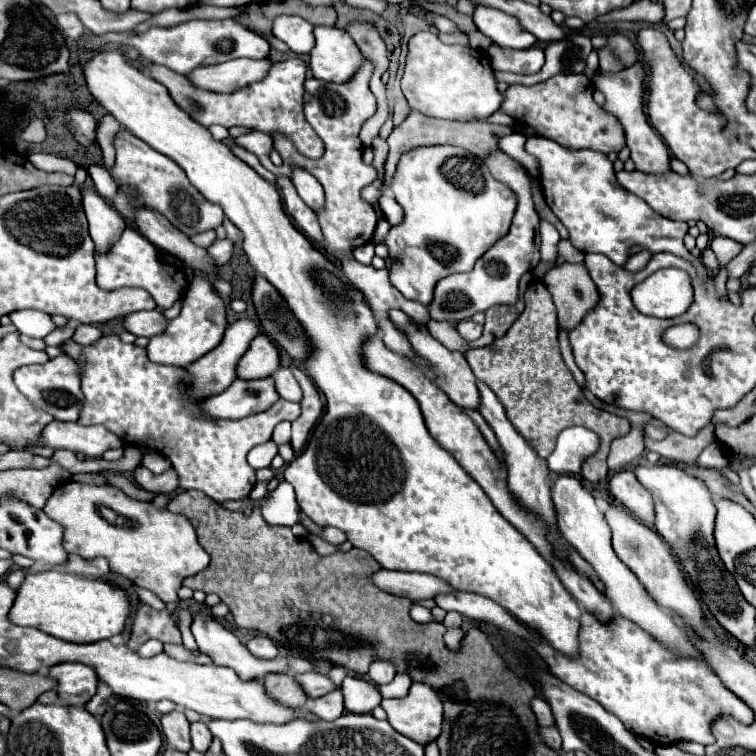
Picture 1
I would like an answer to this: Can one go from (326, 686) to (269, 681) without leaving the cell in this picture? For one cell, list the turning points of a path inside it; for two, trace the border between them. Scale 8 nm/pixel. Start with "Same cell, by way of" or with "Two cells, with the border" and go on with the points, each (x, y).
Two cells, with the border (292, 674), (292, 678), (295, 680), (295, 683), (298, 683), (298, 686), (302, 688), (304, 694), (306, 694), (307, 696), (307, 699)

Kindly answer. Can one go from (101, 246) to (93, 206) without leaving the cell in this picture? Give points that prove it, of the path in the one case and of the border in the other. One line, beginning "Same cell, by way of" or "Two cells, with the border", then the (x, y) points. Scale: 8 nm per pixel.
Same cell, by way of (102, 226)

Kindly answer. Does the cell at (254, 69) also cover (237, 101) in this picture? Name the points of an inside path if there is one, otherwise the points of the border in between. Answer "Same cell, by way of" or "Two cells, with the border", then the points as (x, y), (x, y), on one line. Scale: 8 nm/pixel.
Two cells, with the border (186, 75), (186, 78), (196, 88), (217, 93), (232, 93), (253, 84), (255, 81), (262, 80), (273, 63)

